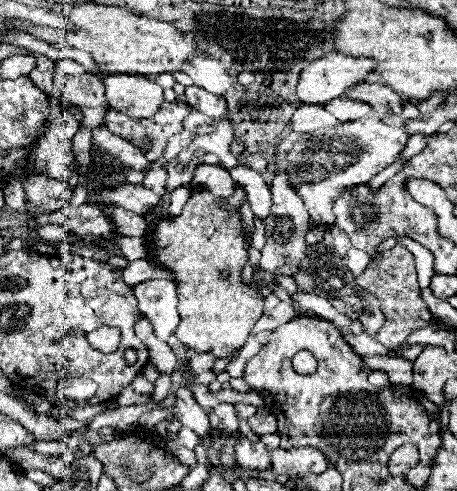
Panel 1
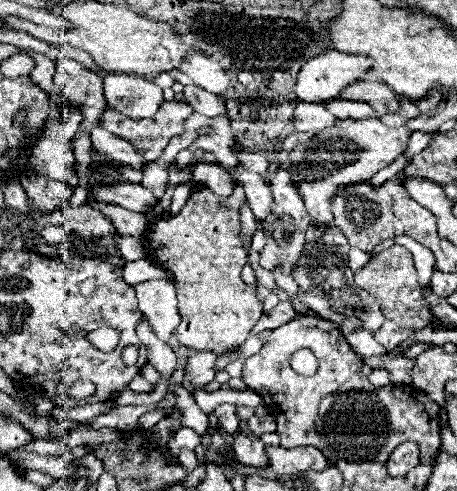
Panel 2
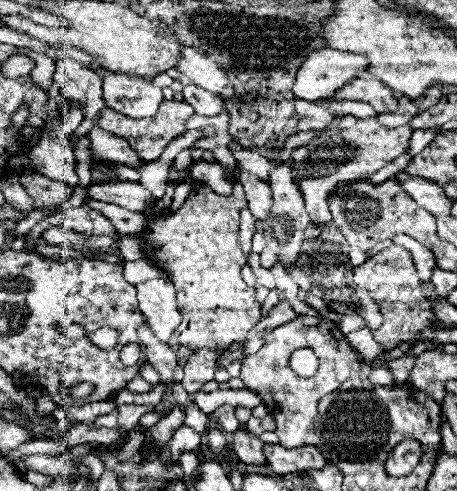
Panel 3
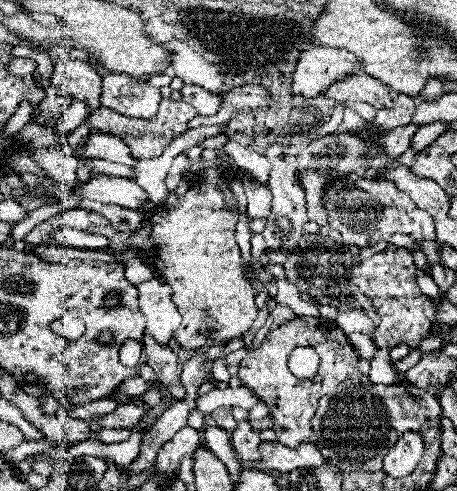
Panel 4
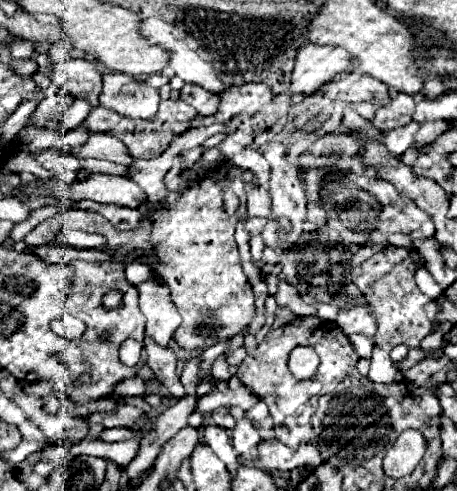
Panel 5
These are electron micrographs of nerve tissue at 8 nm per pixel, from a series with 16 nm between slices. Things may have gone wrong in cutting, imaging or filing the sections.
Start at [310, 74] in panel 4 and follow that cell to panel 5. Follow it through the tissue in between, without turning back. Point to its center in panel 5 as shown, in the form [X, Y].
[316, 67]

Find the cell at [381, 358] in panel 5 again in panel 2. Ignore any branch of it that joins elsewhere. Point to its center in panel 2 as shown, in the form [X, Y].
[380, 378]

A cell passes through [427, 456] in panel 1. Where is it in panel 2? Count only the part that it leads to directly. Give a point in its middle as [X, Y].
[358, 437]

